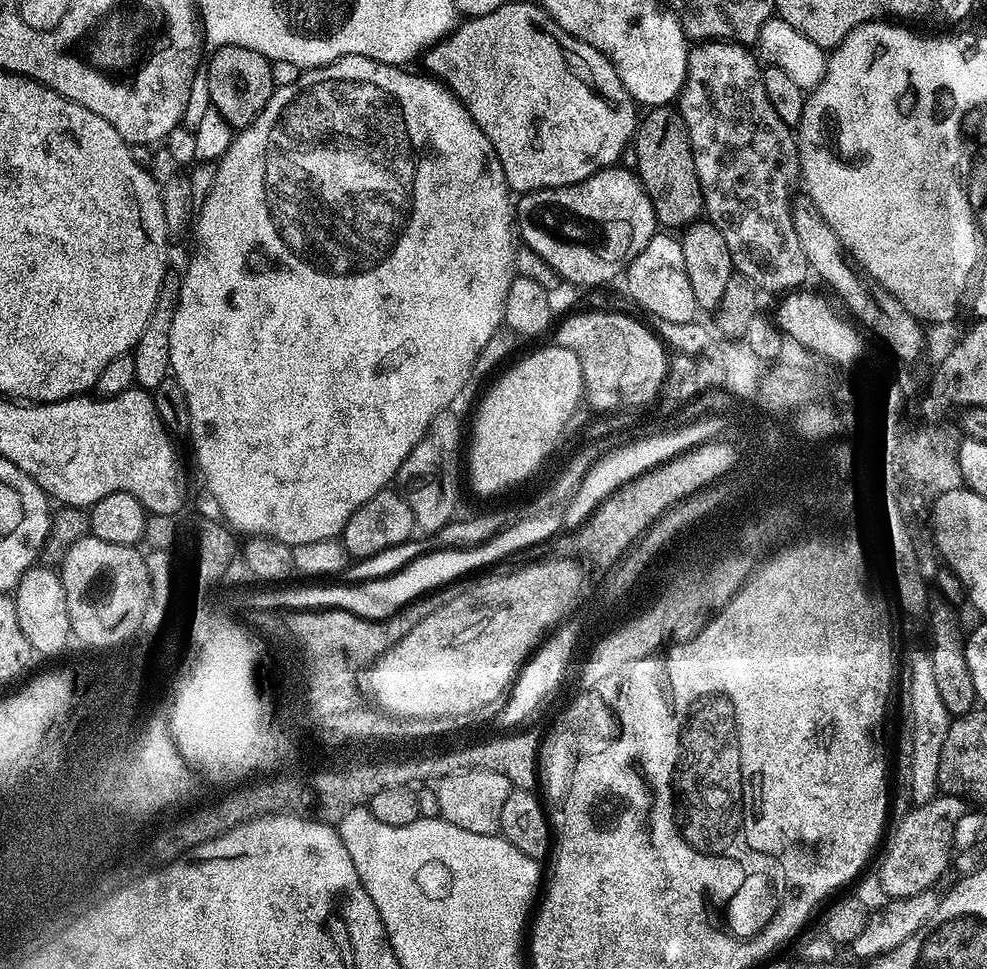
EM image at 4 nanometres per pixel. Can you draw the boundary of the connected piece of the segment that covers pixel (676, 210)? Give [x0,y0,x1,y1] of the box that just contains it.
[634,106,704,230]

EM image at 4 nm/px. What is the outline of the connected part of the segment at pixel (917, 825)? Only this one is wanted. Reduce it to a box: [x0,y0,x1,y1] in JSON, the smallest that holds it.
[876,794,966,899]

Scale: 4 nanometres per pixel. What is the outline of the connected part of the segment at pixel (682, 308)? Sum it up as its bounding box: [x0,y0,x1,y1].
[628,234,698,322]

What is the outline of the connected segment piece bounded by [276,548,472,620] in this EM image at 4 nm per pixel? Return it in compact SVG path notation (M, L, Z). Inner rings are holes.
M468 548L459 550L433 550L427 556L420 556L392 576L380 580L366 580L359 584L341 582L337 588L298 588L288 586L288 596L276 596L276 600L288 600L288 610L299 609L344 609L368 620L385 620L405 605L418 601L433 590L467 577L470 566Z

